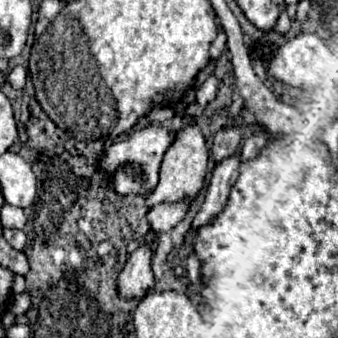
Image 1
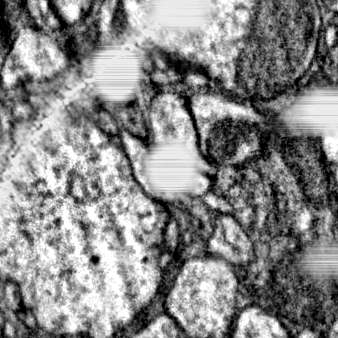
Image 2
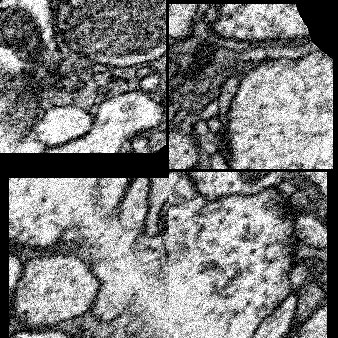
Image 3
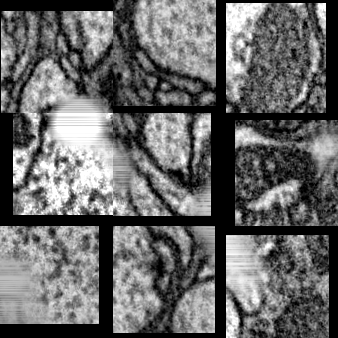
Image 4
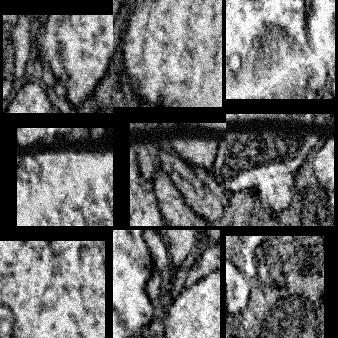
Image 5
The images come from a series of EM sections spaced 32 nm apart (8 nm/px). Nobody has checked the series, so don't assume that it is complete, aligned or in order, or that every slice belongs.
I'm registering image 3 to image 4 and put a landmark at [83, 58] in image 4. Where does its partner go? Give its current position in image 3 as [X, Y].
[211, 24]

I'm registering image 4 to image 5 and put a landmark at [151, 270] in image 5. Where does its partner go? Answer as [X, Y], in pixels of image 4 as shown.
[158, 270]

